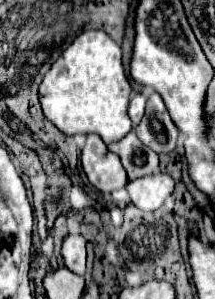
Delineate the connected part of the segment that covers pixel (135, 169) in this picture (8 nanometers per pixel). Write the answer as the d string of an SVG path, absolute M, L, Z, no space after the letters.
M133 131L127 133L121 141L111 143L109 149L121 157L121 163L129 175L129 181L157 173L157 167L159 167L157 153L147 145L143 145Z

